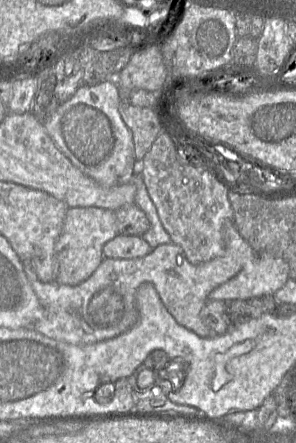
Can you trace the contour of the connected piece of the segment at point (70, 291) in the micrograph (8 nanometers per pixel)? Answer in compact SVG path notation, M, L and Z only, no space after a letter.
M226 221L223 226L225 242L224 255L208 262L191 264L183 249L174 243L160 245L141 258L111 259L104 258L88 279L76 286L63 285L56 281L42 282L38 279L30 260L23 260L24 270L39 300L39 318L32 328L55 340L73 345L87 345L116 337L132 328L138 319L135 305L135 294L143 283L151 283L155 287L162 303L178 324L194 332L201 338L212 336L210 328L200 318L200 311L208 300L208 295L218 286L236 276L246 265L256 259L256 252L240 235L233 221Z

